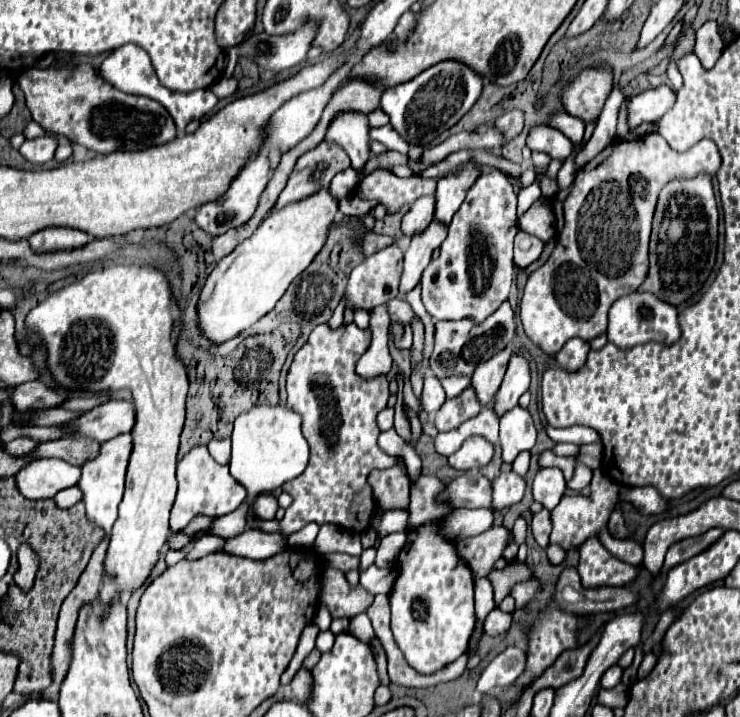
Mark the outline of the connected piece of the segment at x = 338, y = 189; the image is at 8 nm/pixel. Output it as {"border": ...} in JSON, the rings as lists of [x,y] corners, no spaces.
{"border":[[[351,167],[336,174],[329,186],[330,192],[337,200],[349,196],[356,187],[358,176],[358,172]]]}

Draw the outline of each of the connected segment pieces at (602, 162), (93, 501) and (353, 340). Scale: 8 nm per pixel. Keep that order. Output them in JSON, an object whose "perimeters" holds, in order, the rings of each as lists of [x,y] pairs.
{"perimeters":[[[[648,134],[636,142],[612,142],[592,162],[578,170],[572,186],[560,190],[552,198],[552,212],[556,218],[556,248],[550,258],[530,274],[524,296],[520,300],[520,320],[526,336],[546,354],[556,354],[570,338],[592,338],[606,332],[608,310],[620,296],[640,288],[648,274],[648,238],[652,226],[654,204],[662,184],[676,178],[690,178],[698,172],[716,174],[720,164],[718,148],[712,140],[700,140],[686,152],[672,150],[658,134]]],[[[122,434],[122,436],[116,436],[114,440],[104,442],[100,456],[96,456],[94,460],[88,460],[82,466],[82,480],[78,484],[80,490],[84,492],[82,502],[86,504],[86,512],[88,512],[90,520],[94,520],[94,524],[104,528],[106,532],[112,530],[116,516],[118,516],[118,504],[124,494],[124,476],[126,476],[126,466],[128,466],[130,454],[132,454],[132,436]]],[[[382,304],[370,312],[370,348],[370,330],[360,330],[354,324],[330,330],[328,324],[320,324],[312,330],[308,342],[294,356],[286,378],[288,408],[302,414],[302,432],[310,444],[310,462],[302,476],[282,484],[282,490],[294,498],[284,520],[280,520],[284,536],[304,528],[310,522],[336,524],[344,530],[354,530],[356,534],[370,528],[376,500],[368,484],[368,474],[376,468],[384,470],[398,464],[398,460],[382,452],[376,442],[380,434],[376,414],[386,408],[390,398],[386,380],[392,370],[388,326],[388,306]]]]}

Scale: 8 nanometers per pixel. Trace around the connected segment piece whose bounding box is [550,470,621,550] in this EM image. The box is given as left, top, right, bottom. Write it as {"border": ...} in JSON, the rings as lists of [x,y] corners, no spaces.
{"border":[[[596,470],[592,484],[590,484],[590,490],[592,490],[590,496],[580,496],[580,494],[564,496],[560,500],[560,504],[550,512],[550,520],[552,520],[550,544],[560,544],[564,550],[574,550],[574,548],[582,546],[588,538],[596,536],[602,528],[606,528],[610,512],[619,502],[620,487],[614,480],[610,480],[602,470]]]}

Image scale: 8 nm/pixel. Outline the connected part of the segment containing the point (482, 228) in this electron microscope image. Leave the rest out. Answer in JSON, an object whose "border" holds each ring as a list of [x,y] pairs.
{"border":[[[498,170],[484,172],[454,214],[448,238],[440,246],[440,256],[422,274],[422,304],[434,320],[468,318],[474,324],[482,324],[486,316],[508,300],[514,280],[512,240],[518,232],[516,224],[514,186]]]}

